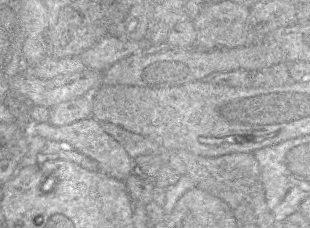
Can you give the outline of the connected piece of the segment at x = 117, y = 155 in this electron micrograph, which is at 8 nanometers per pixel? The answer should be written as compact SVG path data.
M90 117L65 126L53 126L50 123L34 123L31 134L39 135L51 141L69 144L76 151L95 160L100 171L111 177L125 181L134 171L134 159L128 155L125 148L110 136L94 118Z

